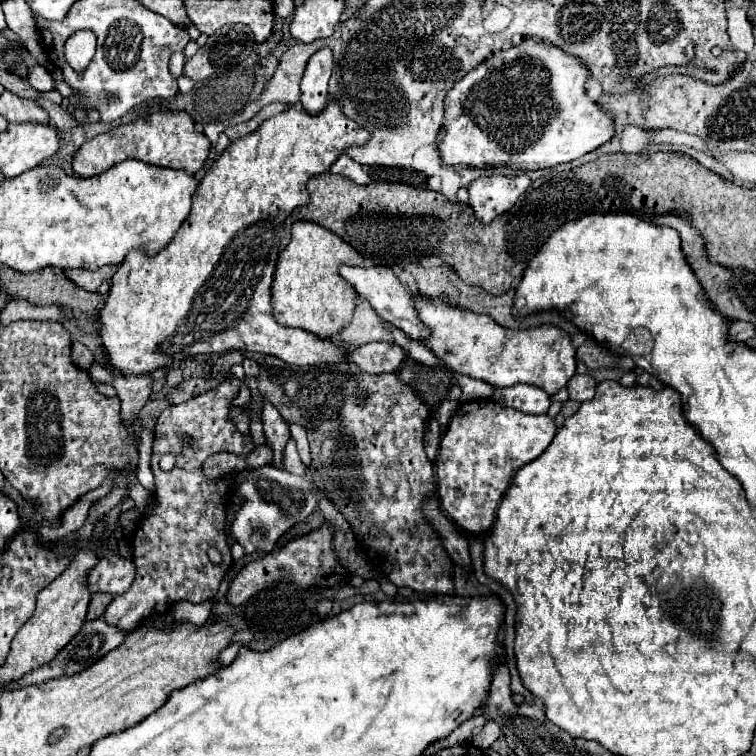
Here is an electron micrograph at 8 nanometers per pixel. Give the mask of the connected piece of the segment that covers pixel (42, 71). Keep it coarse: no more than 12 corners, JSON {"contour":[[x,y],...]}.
{"contour":[[41,65],[29,71],[33,89],[47,93],[55,89],[53,77]]}

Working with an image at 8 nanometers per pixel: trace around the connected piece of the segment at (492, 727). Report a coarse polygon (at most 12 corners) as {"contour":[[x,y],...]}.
{"contour":[[495,721],[481,729],[473,739],[477,747],[489,749],[499,737],[501,727]]}

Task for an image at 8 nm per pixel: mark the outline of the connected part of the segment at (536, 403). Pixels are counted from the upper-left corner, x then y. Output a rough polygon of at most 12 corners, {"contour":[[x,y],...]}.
{"contour":[[535,385],[497,389],[493,399],[531,415],[547,413],[551,397]]}

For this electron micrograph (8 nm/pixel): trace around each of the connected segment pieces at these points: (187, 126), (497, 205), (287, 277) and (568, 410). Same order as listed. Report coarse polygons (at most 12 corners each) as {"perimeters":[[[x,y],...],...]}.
{"perimeters":[[[159,111],[83,143],[79,177],[125,159],[195,175],[211,143],[185,111]],[[481,177],[469,185],[477,221],[491,223],[529,177]],[[293,223],[271,285],[275,321],[321,339],[351,321],[349,243]],[[565,401],[555,423],[561,427],[565,419],[579,411],[579,403]]]}

